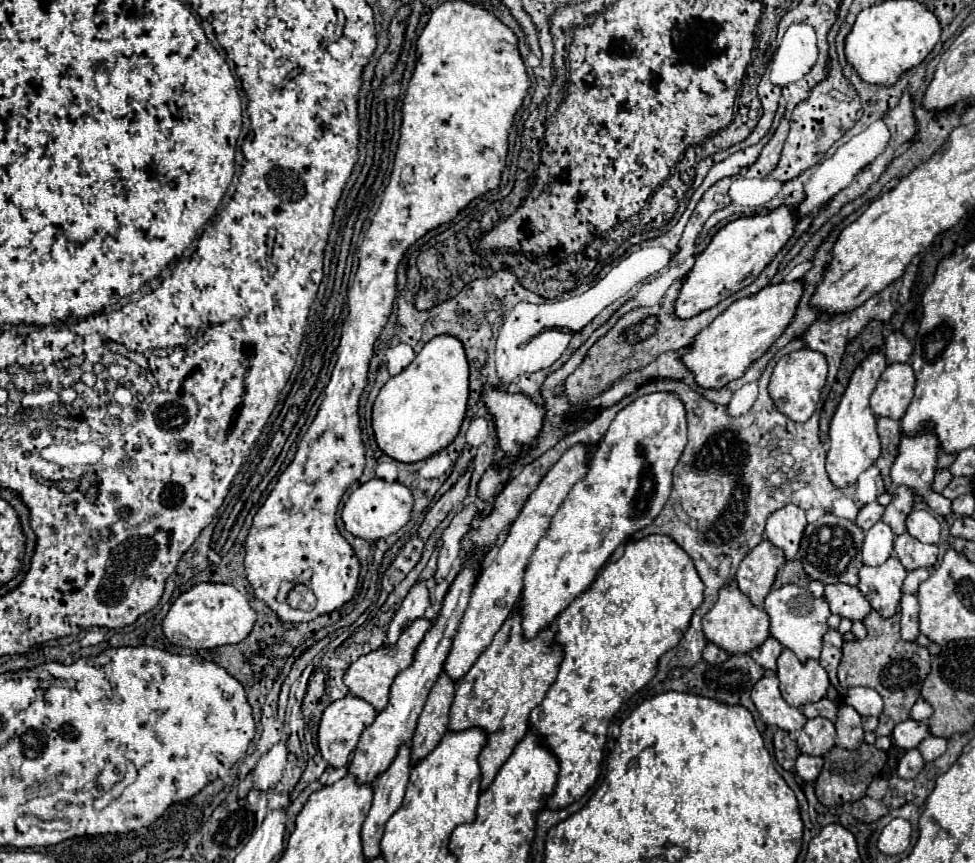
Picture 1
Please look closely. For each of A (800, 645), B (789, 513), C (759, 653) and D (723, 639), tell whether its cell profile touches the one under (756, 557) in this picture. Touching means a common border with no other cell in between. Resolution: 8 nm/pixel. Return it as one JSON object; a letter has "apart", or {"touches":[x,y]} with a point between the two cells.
{"A":{"touches":[767,595]},"B":{"touches":[777,546]},"C":"apart","D":{"touches":[747,595]}}

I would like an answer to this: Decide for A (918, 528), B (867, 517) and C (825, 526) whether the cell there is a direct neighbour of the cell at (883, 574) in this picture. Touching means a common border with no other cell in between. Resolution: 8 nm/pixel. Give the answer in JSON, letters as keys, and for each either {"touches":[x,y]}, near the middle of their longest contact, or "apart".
{"A":"apart","B":"apart","C":{"touches":[858,575]}}

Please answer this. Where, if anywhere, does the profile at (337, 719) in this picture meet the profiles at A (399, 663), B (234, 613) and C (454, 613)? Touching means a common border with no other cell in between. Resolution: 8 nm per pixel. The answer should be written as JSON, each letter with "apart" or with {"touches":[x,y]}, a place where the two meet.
{"A":{"touches":[364,700]},"B":"apart","C":{"touches":[359,739]}}

